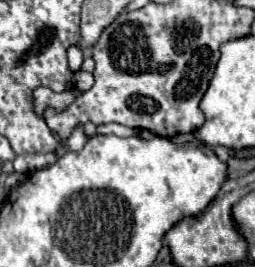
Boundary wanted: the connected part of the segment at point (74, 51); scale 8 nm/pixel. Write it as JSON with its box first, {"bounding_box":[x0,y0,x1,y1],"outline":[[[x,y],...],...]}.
{"bounding_box":[68,45,82,71],"outline":[[[72,45],[70,49],[68,49],[68,63],[70,63],[70,69],[72,71],[78,71],[80,69],[80,65],[82,65],[82,49],[78,47],[78,45]]]}

